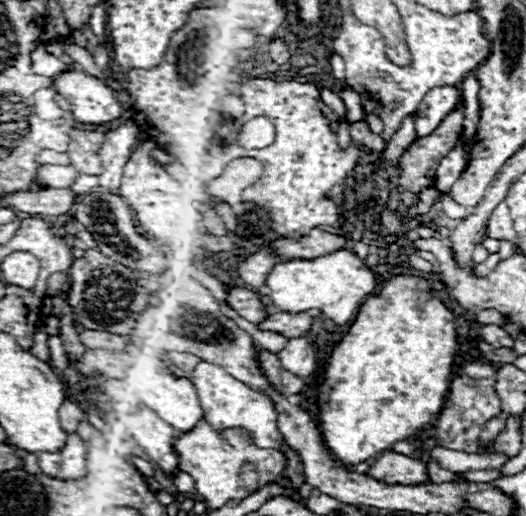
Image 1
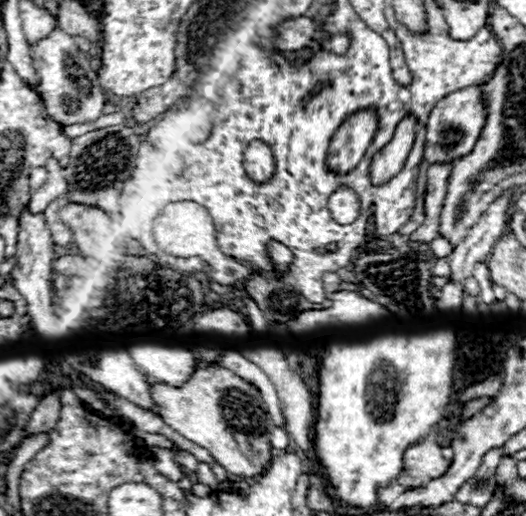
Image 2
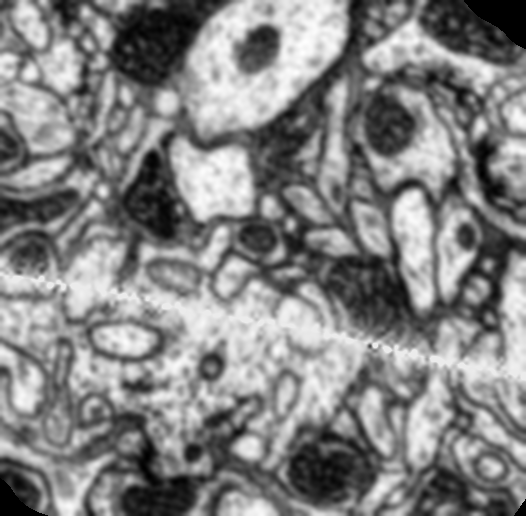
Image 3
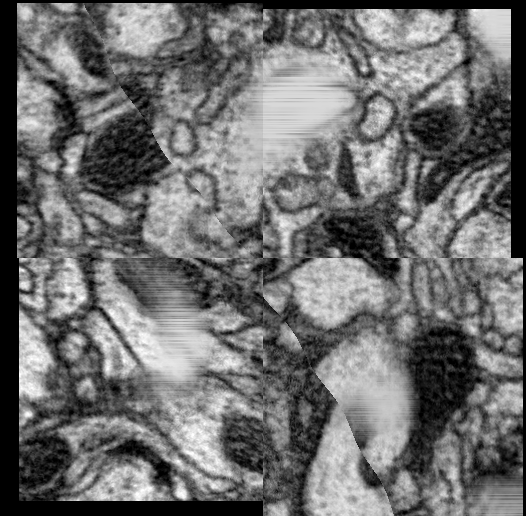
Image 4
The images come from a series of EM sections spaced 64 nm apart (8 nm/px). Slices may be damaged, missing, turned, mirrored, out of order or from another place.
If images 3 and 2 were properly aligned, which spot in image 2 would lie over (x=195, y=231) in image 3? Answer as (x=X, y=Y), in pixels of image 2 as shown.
(x=339, y=285)

